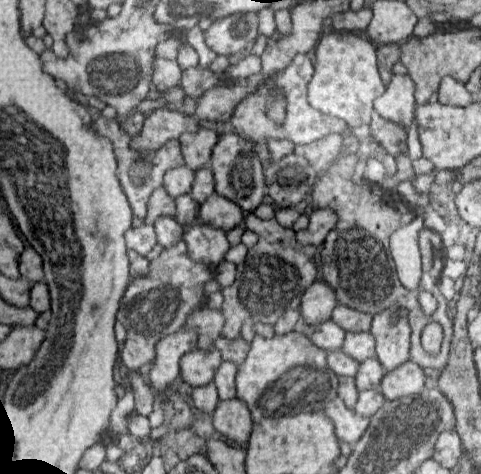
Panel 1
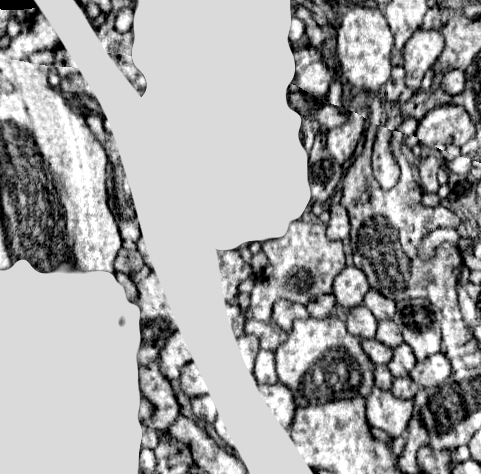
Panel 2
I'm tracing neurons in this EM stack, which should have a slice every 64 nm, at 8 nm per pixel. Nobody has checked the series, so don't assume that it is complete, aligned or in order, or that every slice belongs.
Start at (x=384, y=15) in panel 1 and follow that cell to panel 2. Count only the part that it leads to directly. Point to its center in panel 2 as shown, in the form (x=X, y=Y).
(x=406, y=13)

